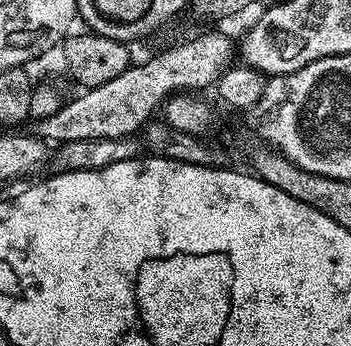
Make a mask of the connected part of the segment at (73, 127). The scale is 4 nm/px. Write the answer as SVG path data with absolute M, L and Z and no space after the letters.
M205 32L199 34L177 46L171 46L163 52L151 57L145 64L133 64L117 78L105 82L99 87L86 89L73 100L68 99L56 114L49 118L36 120L32 123L32 133L44 141L60 144L65 141L77 141L78 139L113 138L114 140L124 139L140 131L144 124L154 115L155 111L162 105L162 102L177 91L195 92L197 88L211 87L218 83L221 74L231 66L234 61L235 42L229 35L223 32Z

